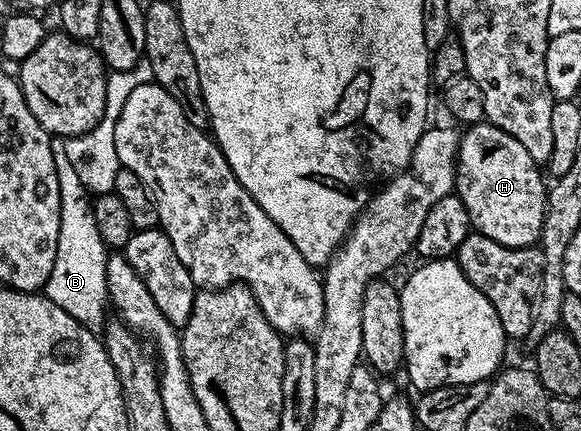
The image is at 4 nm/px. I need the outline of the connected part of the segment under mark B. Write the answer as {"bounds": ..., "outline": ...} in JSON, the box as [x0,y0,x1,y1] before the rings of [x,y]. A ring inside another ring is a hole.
{"bounds":[43,138,110,333],"outline":[[[61,138],[51,139],[51,150],[55,158],[55,170],[59,178],[59,246],[55,250],[55,266],[47,278],[43,294],[59,310],[67,310],[75,322],[87,330],[100,333],[107,323],[106,310],[110,307],[107,290],[107,258],[103,238],[99,238],[99,226],[95,226],[93,213],[94,197],[83,186],[79,173],[67,159],[67,146]]]}

